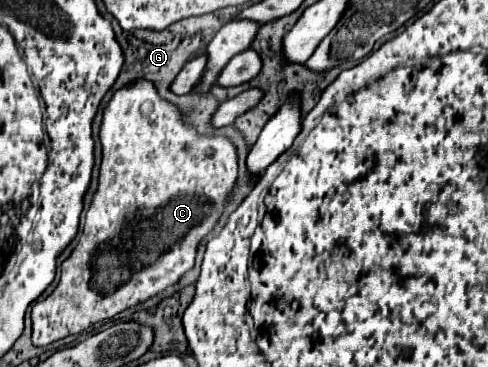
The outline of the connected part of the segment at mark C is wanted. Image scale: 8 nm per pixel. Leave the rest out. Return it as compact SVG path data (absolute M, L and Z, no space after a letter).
M142 78L132 80L112 94L104 108L100 142L102 164L98 190L86 212L83 232L74 252L62 262L62 276L54 292L32 306L34 346L46 346L64 336L78 334L178 284L192 270L200 240L216 226L236 188L238 154L232 140L226 136L208 138L198 134L196 126L186 122L186 114L158 94L154 82Z

